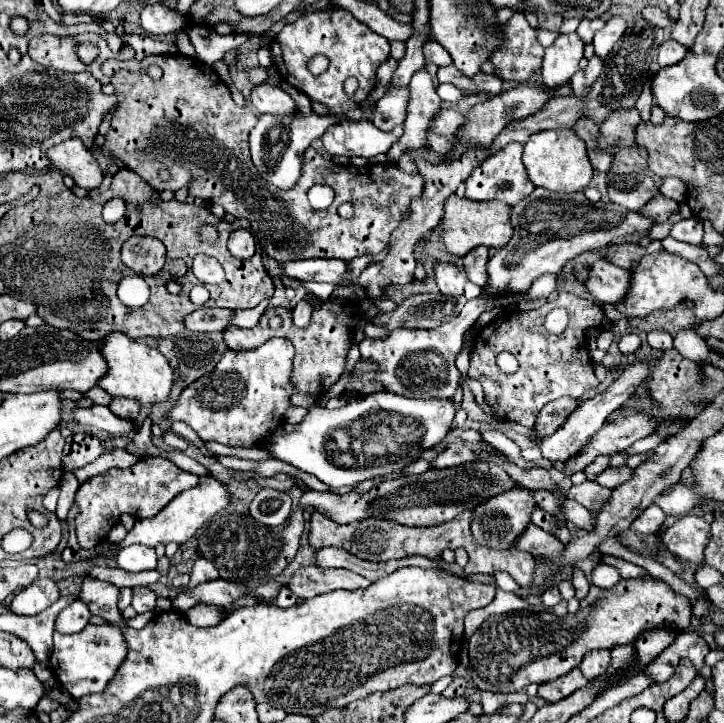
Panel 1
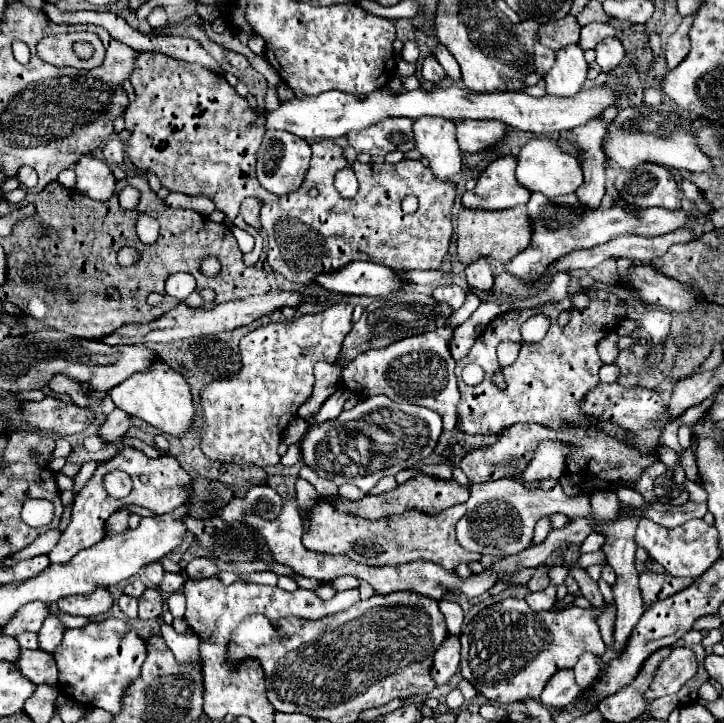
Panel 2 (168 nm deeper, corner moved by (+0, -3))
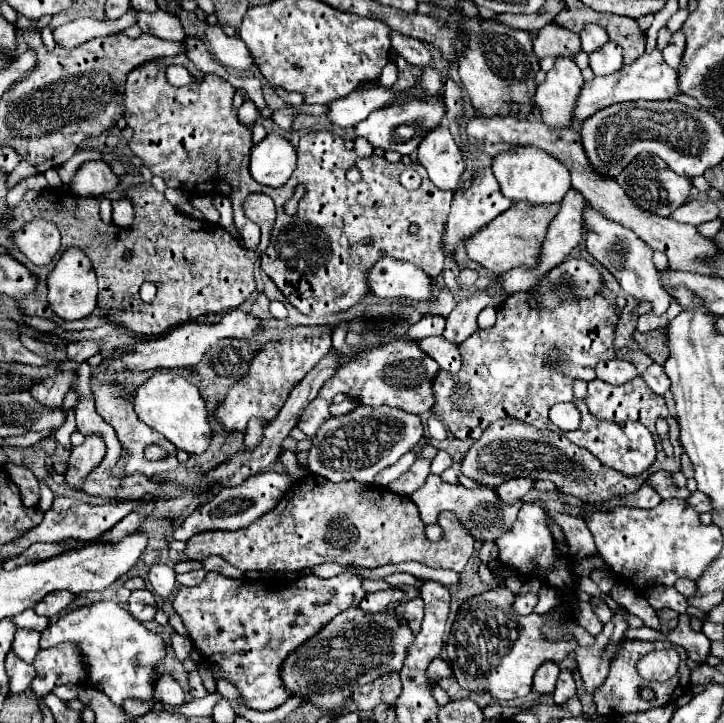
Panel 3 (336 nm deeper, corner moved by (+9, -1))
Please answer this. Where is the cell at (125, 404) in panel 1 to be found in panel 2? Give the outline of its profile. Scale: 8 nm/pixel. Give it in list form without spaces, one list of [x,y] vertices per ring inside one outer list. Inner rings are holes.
[[[114,408],[106,420],[106,424],[98,430],[98,436],[114,444],[118,438],[122,438],[130,428],[130,416],[122,412],[120,408]]]

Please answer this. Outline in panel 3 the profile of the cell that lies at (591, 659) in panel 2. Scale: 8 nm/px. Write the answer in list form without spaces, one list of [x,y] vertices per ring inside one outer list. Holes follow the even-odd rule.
[[[561,670],[559,680],[557,680],[557,686],[555,686],[555,692],[553,692],[555,704],[563,706],[563,702],[567,702],[567,698],[571,698],[573,694],[575,694],[575,682],[573,682],[573,674],[571,674],[569,670]]]

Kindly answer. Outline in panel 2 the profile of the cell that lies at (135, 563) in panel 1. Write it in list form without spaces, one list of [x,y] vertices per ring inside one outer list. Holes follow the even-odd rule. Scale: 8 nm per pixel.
[[[152,562],[152,564],[148,564],[146,568],[144,568],[144,574],[146,574],[146,578],[148,580],[154,580],[152,584],[160,584],[160,580],[162,580],[162,576],[164,576],[164,568],[160,566],[160,564],[156,564],[156,562]]]

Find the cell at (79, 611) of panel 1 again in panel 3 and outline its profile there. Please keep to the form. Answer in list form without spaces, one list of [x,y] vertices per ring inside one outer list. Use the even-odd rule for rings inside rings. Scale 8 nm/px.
[[[15,630],[15,640],[11,644],[11,650],[27,664],[31,664],[31,658],[35,658],[35,652],[39,650],[39,638],[41,634],[35,630]]]

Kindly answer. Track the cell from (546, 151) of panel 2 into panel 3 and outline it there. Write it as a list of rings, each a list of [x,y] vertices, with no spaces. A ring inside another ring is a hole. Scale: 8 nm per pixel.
[[[517,146],[515,152],[499,154],[493,158],[493,174],[501,186],[501,192],[511,202],[527,202],[531,206],[537,204],[557,204],[563,200],[567,190],[571,188],[567,168],[555,158],[551,158],[547,152],[535,148],[535,146]]]

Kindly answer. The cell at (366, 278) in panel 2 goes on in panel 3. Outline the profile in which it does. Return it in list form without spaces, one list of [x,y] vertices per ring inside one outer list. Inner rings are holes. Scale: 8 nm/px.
[[[381,258],[373,266],[369,284],[379,298],[431,300],[433,296],[433,278],[429,278],[419,266],[395,258]]]

